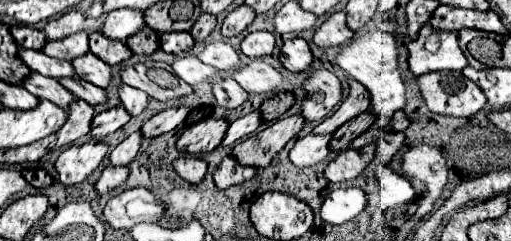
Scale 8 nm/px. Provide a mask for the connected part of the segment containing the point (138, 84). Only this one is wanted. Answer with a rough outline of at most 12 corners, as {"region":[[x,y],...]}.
{"region":[[144,64],[120,70],[120,80],[156,100],[180,98],[146,76]]}

